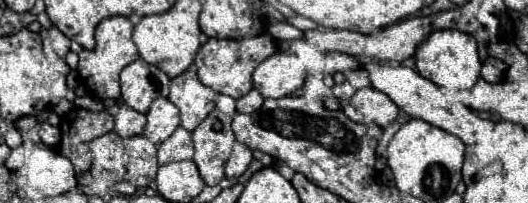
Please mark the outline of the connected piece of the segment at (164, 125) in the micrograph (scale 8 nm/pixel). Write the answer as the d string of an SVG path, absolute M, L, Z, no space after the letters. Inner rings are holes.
M157 97L147 111L143 135L153 143L163 143L179 127L179 109L165 97Z

